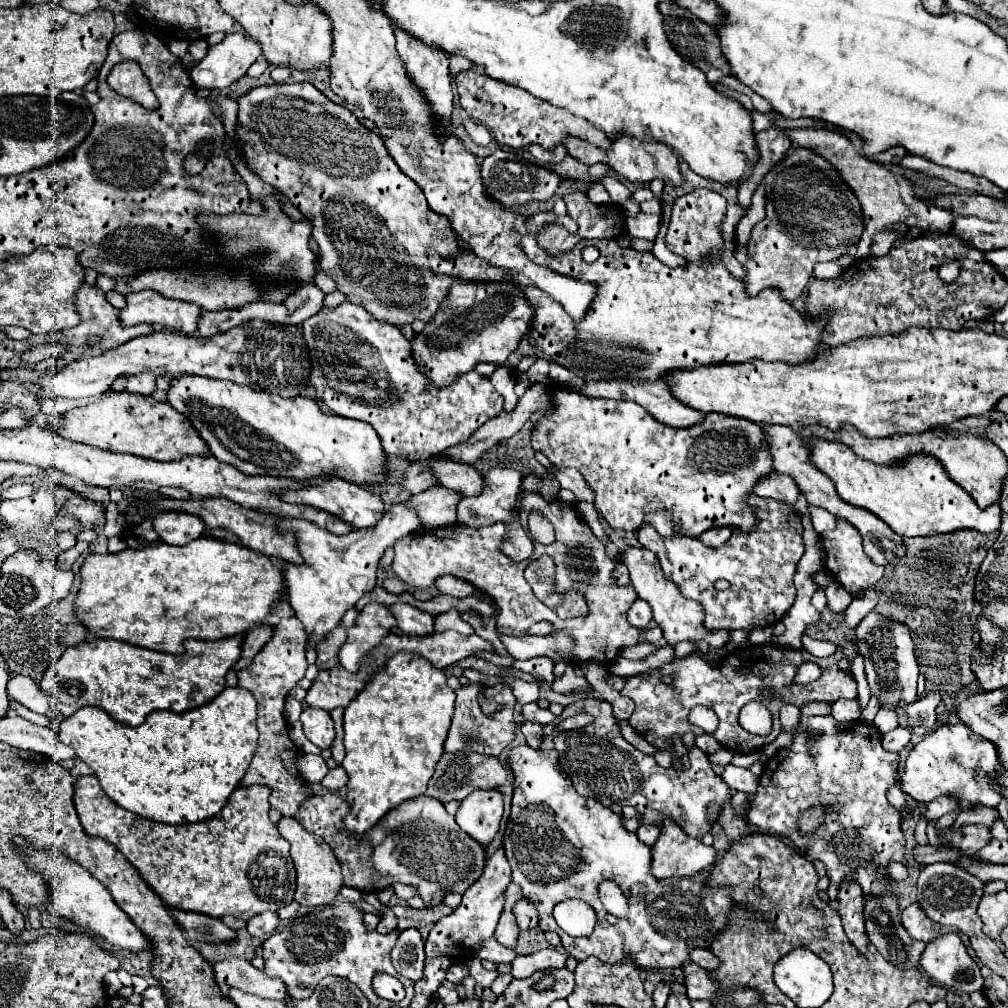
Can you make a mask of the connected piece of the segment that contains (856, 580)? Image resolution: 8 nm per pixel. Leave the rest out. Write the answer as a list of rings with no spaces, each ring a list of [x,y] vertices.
[[[837,518],[837,528],[833,532],[823,532],[823,550],[825,550],[825,566],[851,594],[857,594],[857,592],[877,584],[879,578],[883,576],[883,566],[877,566],[871,562],[871,558],[863,552],[859,532],[843,518]]]

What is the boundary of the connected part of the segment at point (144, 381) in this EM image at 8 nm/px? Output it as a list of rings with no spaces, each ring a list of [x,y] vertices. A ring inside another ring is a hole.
[[[141,374],[137,378],[119,378],[115,386],[111,386],[115,392],[137,392],[143,396],[149,396],[155,390],[155,376],[153,374]]]

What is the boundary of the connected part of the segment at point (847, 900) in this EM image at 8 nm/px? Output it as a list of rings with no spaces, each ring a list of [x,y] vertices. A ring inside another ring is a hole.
[[[847,880],[841,882],[837,894],[837,914],[841,916],[843,930],[849,942],[857,946],[857,950],[865,950],[869,942],[863,926],[863,906],[865,898],[861,886],[857,882],[847,882]]]

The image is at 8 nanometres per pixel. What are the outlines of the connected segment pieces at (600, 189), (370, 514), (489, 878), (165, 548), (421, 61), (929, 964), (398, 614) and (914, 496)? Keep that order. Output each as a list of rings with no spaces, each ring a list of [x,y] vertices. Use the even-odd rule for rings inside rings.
[[[591,182],[589,190],[587,190],[587,198],[589,202],[593,202],[595,206],[603,206],[603,204],[611,204],[611,198],[605,190],[605,186],[601,182]]]
[[[335,476],[321,478],[321,480],[317,480],[317,484],[311,484],[311,486],[301,488],[301,490],[293,490],[289,494],[283,494],[283,500],[291,502],[291,504],[309,504],[309,506],[315,506],[319,510],[325,510],[325,512],[341,518],[343,522],[347,522],[353,530],[373,528],[383,518],[383,512],[385,512],[379,494],[373,494],[363,486],[357,486],[353,482],[341,480]]]
[[[499,848],[487,860],[481,878],[473,886],[469,886],[465,890],[459,908],[455,912],[451,912],[449,916],[441,918],[433,926],[433,930],[429,932],[429,938],[425,942],[425,954],[427,954],[425,970],[441,970],[441,982],[443,982],[447,968],[453,964],[453,960],[445,954],[447,946],[469,946],[469,952],[477,952],[481,940],[491,938],[495,934],[499,916],[503,912],[503,904],[505,904],[503,892],[505,892],[505,888],[507,888],[509,882],[511,882],[511,866],[509,866],[509,862],[505,858],[503,848]]]
[[[201,536],[185,546],[171,546],[165,542],[155,542],[155,544],[147,544],[143,548],[129,548],[129,550],[121,550],[115,554],[89,554],[81,566],[81,586],[79,592],[75,596],[75,616],[77,622],[83,624],[89,632],[93,632],[95,638],[111,638],[111,640],[119,640],[119,642],[127,642],[133,646],[141,646],[141,648],[149,648],[149,650],[157,650],[157,652],[167,652],[167,654],[183,654],[183,640],[187,638],[199,638],[199,640],[221,640],[227,636],[235,636],[235,634],[243,634],[249,632],[255,622],[267,618],[271,614],[271,604],[273,600],[277,600],[281,594],[285,592],[285,582],[283,582],[283,574],[277,568],[277,564],[263,556],[257,554],[245,546],[239,544],[229,544],[229,542],[221,542],[215,540],[211,536]]]
[[[395,28],[395,36],[397,36],[397,50],[399,50],[399,56],[405,64],[407,78],[411,80],[411,84],[423,94],[423,98],[431,106],[431,116],[433,116],[433,122],[435,122],[433,136],[439,138],[439,142],[445,142],[447,136],[449,136],[449,118],[451,118],[451,110],[453,110],[449,58],[441,50],[435,50],[431,46],[423,46],[417,38],[411,38],[407,32],[403,32],[399,28]]]
[[[943,934],[931,940],[921,956],[921,968],[939,984],[957,992],[977,992],[983,978],[977,962],[967,954],[959,934]]]
[[[397,602],[391,606],[393,616],[397,618],[397,630],[403,634],[411,634],[411,636],[427,636],[433,632],[433,616],[411,606],[411,604],[403,604]]]
[[[813,440],[811,460],[833,480],[839,496],[847,504],[871,510],[899,536],[933,536],[955,530],[977,530],[979,534],[991,534],[999,530],[1001,506],[991,504],[985,510],[975,506],[975,500],[965,490],[959,490],[947,474],[943,474],[943,466],[939,466],[935,458],[915,456],[899,464],[899,468],[875,466],[863,458],[855,458],[849,446]]]

